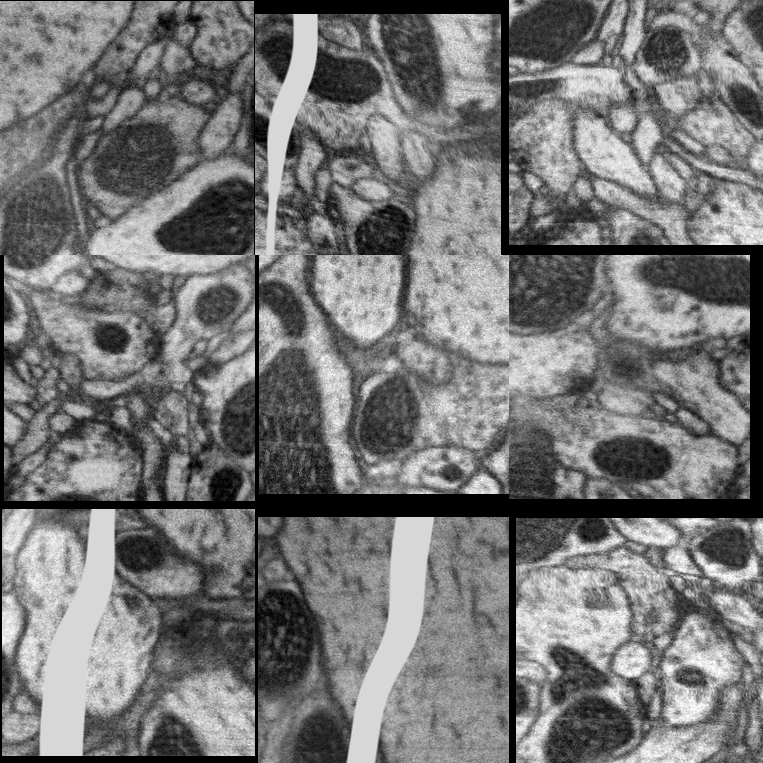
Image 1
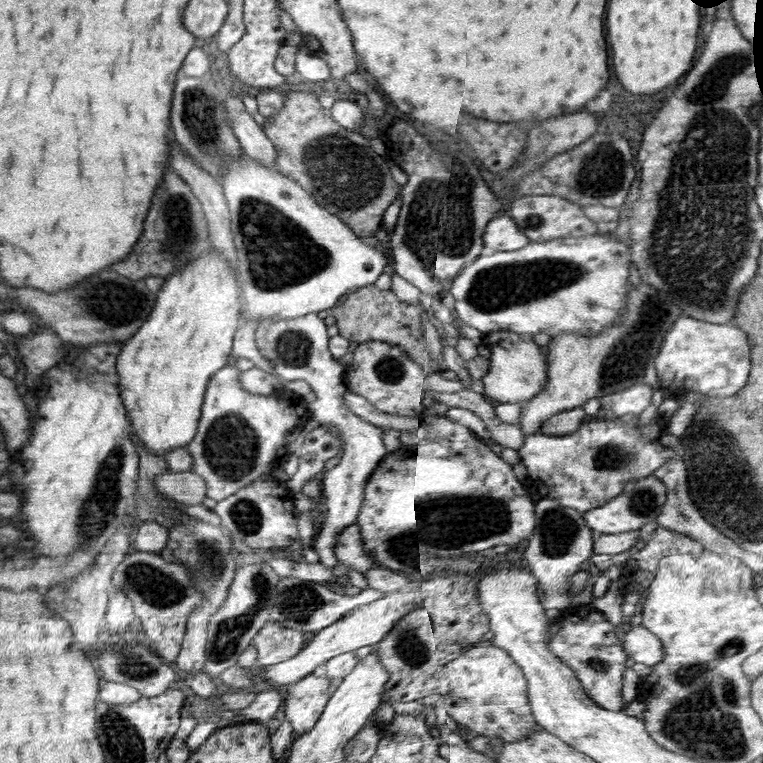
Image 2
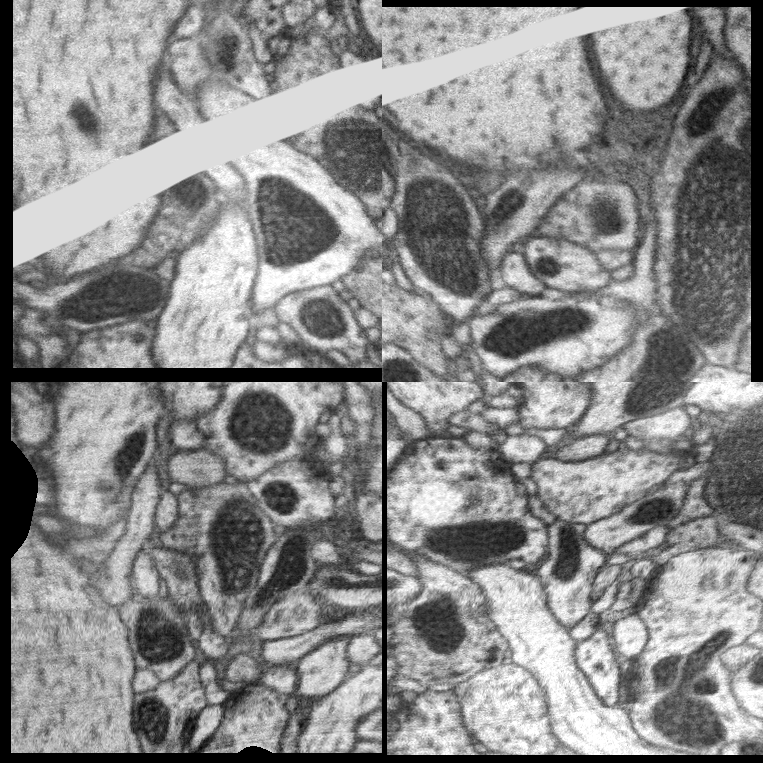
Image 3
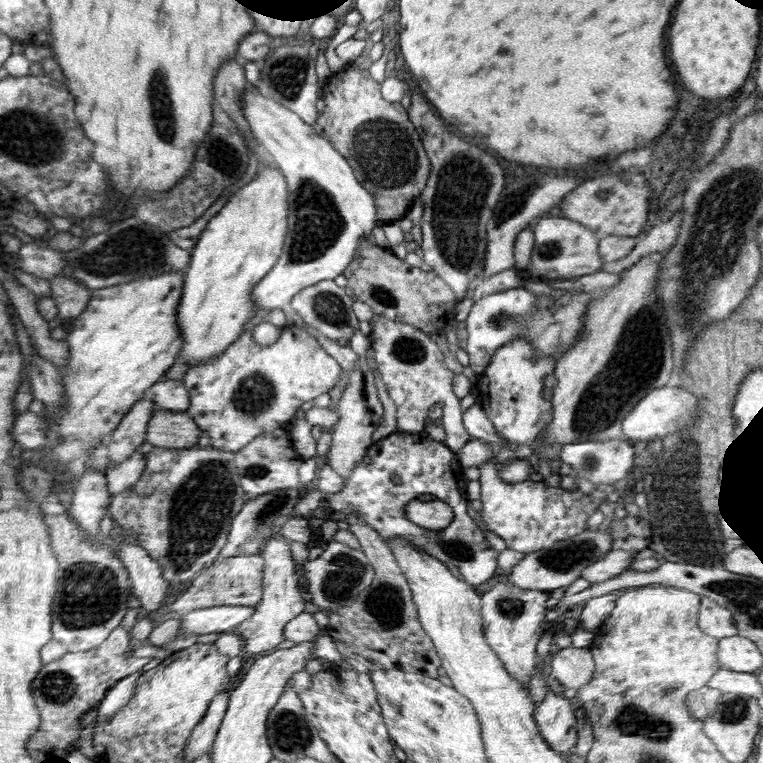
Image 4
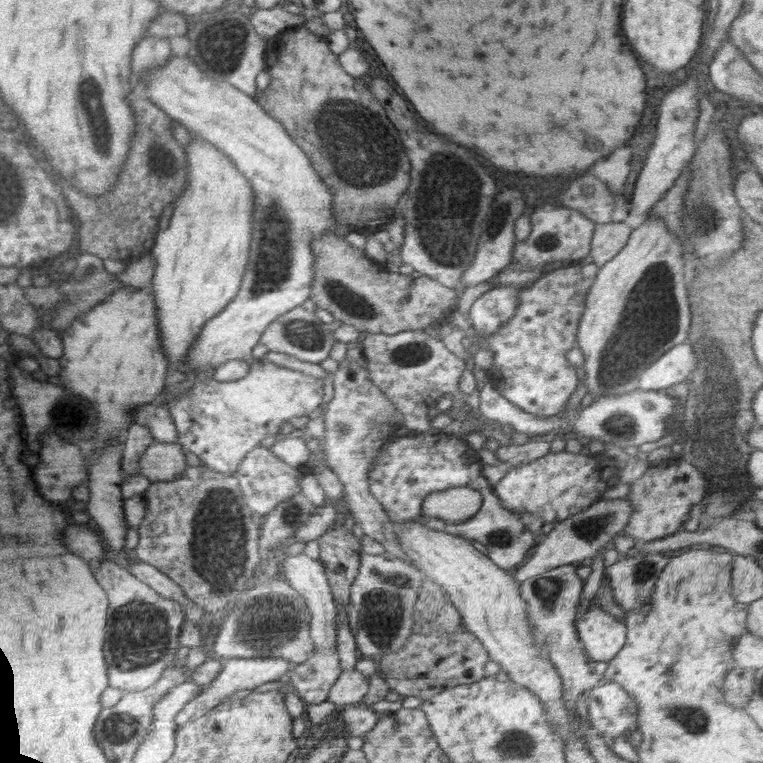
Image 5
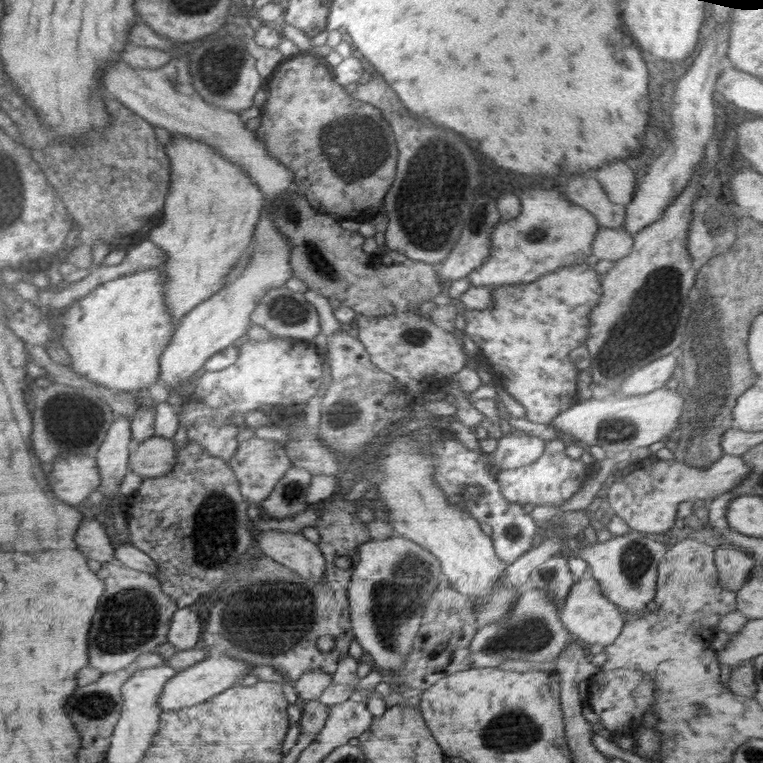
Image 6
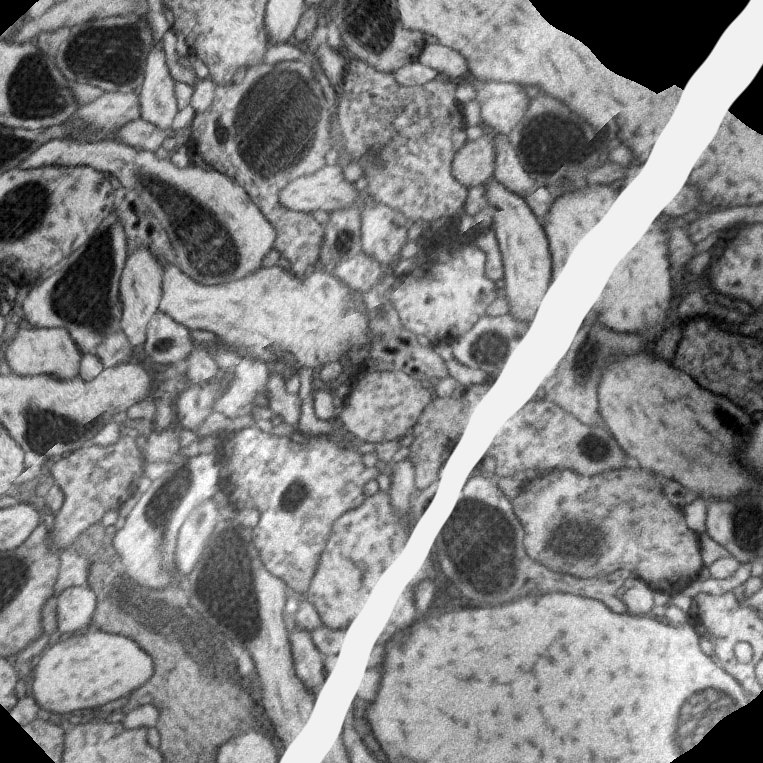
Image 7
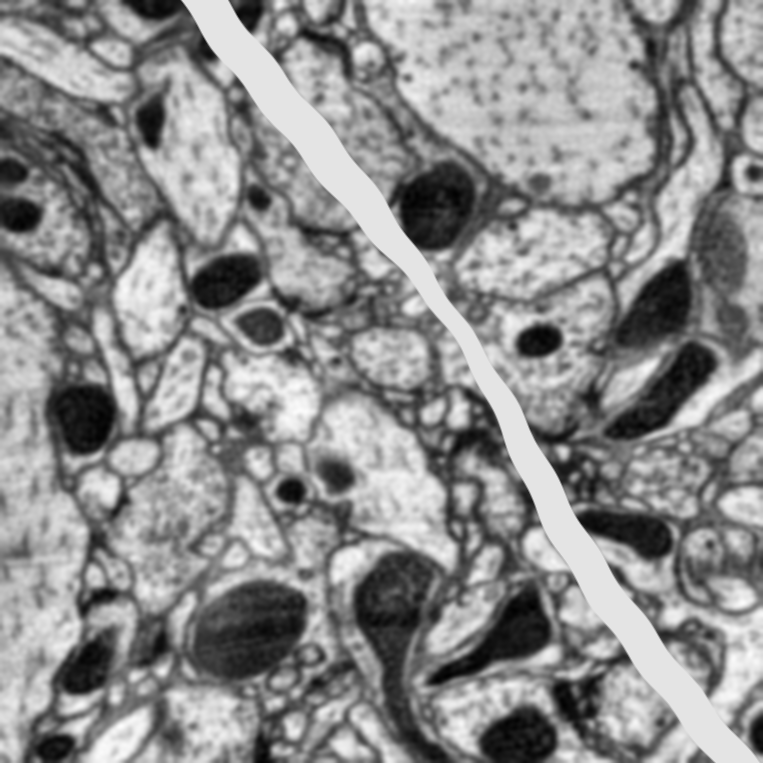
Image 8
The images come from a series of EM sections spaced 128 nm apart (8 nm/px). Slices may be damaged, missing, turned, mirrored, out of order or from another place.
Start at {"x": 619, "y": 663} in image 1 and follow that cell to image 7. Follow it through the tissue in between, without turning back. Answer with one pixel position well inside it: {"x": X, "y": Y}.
{"x": 52, "y": 351}

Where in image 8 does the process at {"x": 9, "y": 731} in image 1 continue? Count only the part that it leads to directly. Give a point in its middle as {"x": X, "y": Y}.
{"x": 135, "y": 456}

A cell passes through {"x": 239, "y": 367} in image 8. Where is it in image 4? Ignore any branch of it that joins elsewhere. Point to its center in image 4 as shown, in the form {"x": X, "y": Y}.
{"x": 246, "y": 392}

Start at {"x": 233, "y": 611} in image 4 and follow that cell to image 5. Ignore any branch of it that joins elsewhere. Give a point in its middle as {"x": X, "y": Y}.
{"x": 237, "y": 674}

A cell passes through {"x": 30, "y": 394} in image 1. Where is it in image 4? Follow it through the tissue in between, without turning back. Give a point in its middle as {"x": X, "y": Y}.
{"x": 511, "y": 393}

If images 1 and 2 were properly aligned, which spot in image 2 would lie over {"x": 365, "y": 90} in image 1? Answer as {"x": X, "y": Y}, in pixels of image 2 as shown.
{"x": 132, "y": 589}

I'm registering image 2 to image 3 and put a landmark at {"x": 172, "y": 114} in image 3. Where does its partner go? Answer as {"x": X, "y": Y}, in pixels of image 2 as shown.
{"x": 170, "y": 152}

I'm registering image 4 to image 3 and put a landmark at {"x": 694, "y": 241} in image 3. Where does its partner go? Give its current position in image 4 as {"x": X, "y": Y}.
{"x": 696, "y": 235}

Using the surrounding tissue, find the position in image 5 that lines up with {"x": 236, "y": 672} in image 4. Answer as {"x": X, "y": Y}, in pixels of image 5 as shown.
{"x": 303, "y": 728}

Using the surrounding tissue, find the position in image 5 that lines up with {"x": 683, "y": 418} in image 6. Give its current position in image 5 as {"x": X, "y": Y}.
{"x": 698, "y": 413}

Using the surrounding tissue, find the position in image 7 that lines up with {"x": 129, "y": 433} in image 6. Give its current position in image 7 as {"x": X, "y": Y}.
{"x": 501, "y": 170}

